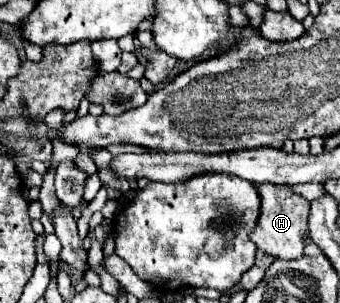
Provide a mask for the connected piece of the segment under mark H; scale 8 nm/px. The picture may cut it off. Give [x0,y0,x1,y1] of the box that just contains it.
[251,184,309,260]

